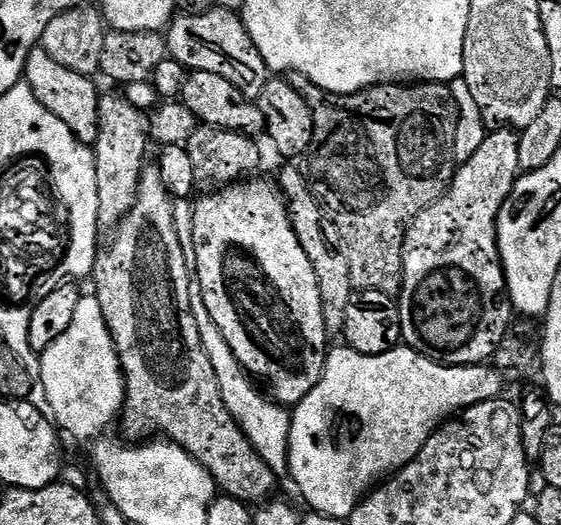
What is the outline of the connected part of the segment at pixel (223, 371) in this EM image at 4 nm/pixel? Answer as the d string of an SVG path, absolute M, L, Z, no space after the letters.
M193 281L190 285L190 305L194 309L194 321L198 321L198 333L202 337L202 345L210 357L210 365L214 365L214 373L218 377L218 385L222 393L222 401L226 409L235 417L237 425L246 433L246 437L254 445L256 455L270 465L273 475L277 477L289 474L288 458L290 457L290 429L292 428L292 416L289 408L273 401L267 394L259 395L256 392L257 384L253 382L238 357L226 345L222 333L214 325L210 313L206 313L206 305L202 301L202 289L200 284Z

